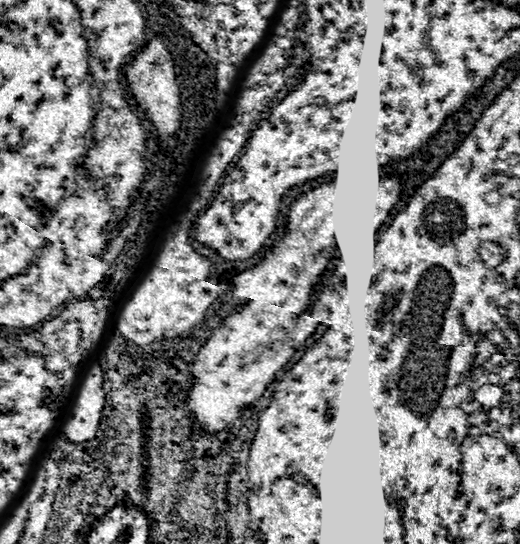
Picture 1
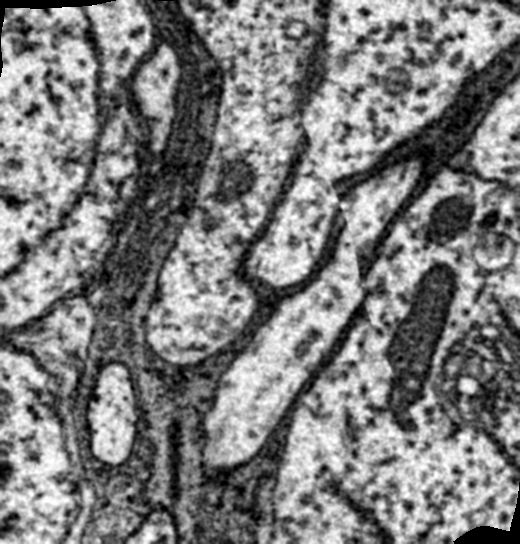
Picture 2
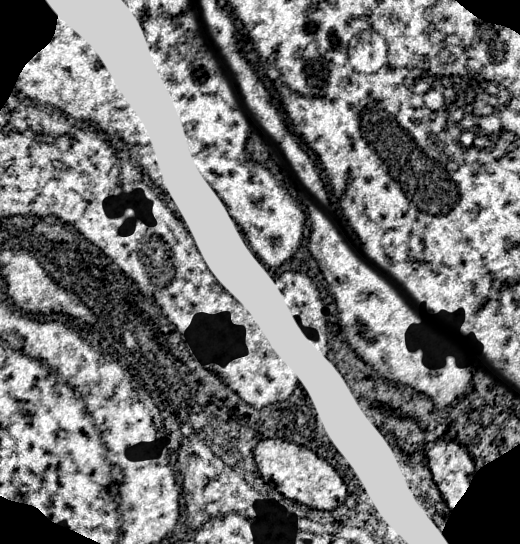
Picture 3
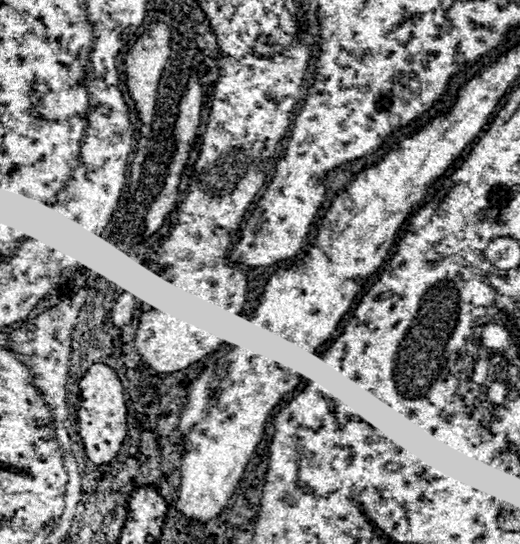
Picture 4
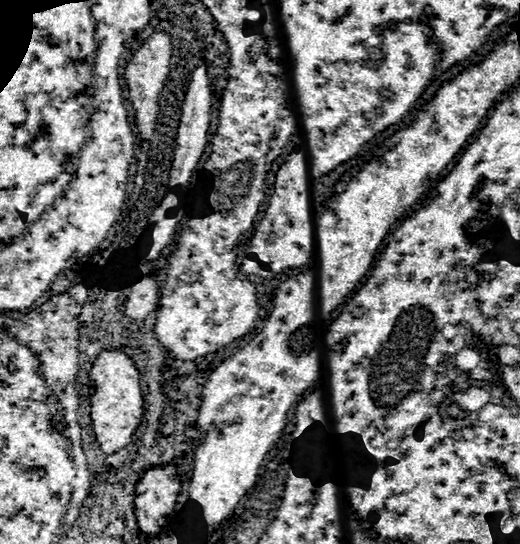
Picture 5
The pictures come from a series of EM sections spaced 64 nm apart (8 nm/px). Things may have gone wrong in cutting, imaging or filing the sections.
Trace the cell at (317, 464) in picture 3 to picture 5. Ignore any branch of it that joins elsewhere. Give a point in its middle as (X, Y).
(117, 404)

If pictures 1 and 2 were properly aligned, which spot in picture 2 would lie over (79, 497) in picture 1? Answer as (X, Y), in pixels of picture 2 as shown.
(116, 514)

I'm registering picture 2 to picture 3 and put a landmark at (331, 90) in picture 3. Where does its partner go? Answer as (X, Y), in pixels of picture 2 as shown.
(443, 238)

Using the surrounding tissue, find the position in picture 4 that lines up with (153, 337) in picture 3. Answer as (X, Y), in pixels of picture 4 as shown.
(162, 199)

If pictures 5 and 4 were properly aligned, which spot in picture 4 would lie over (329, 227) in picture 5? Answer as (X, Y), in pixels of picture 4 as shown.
(351, 212)

